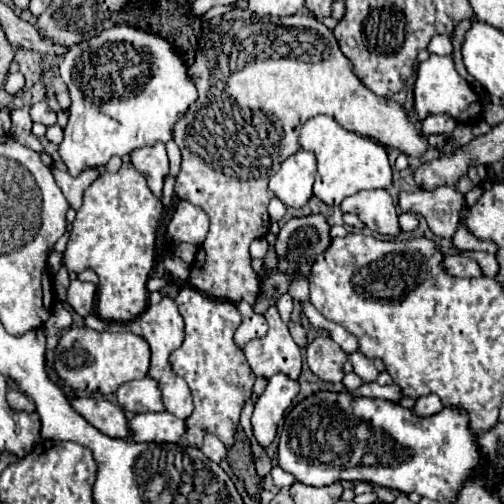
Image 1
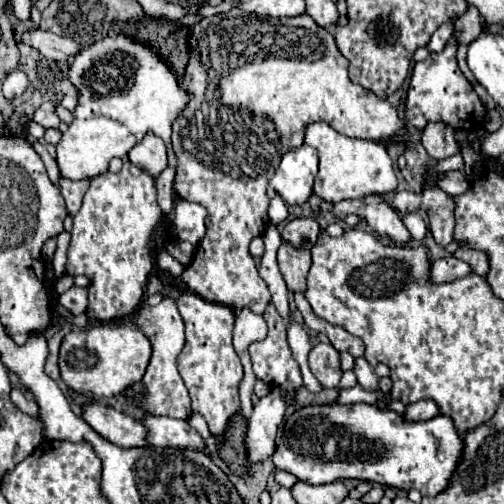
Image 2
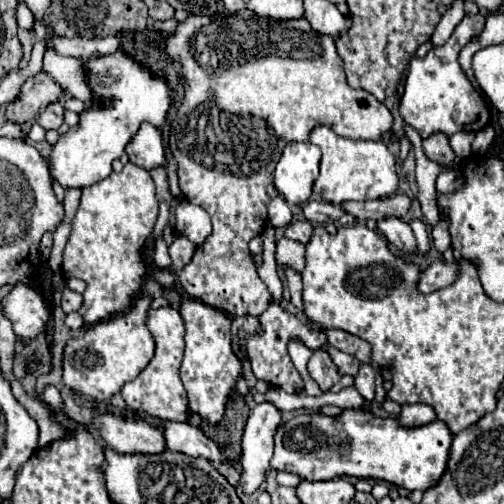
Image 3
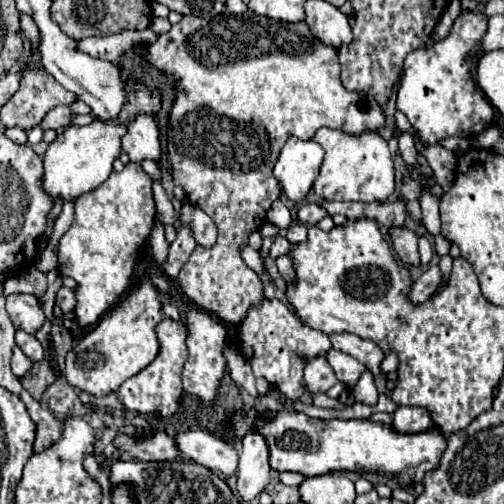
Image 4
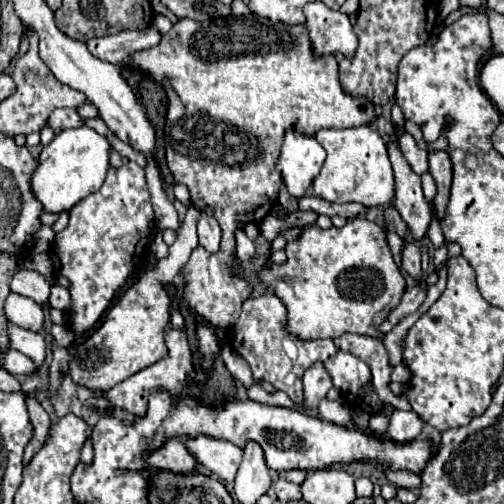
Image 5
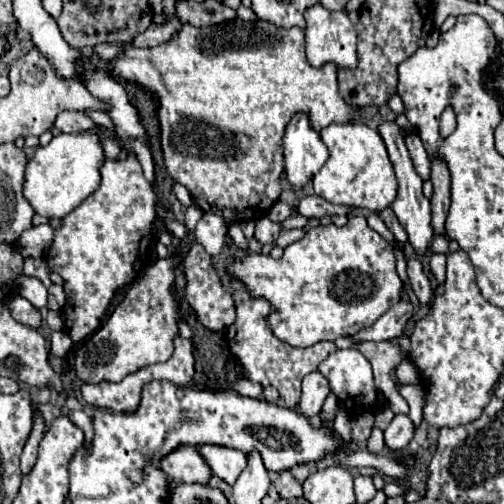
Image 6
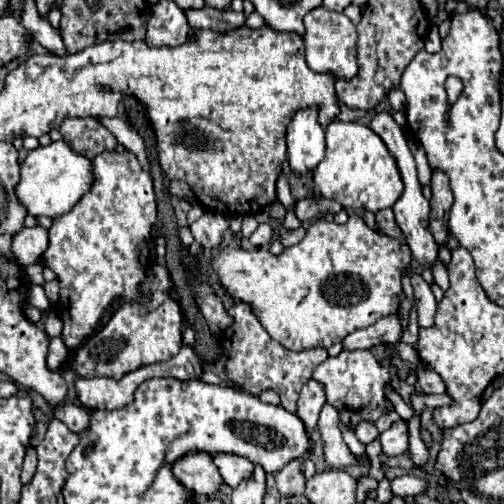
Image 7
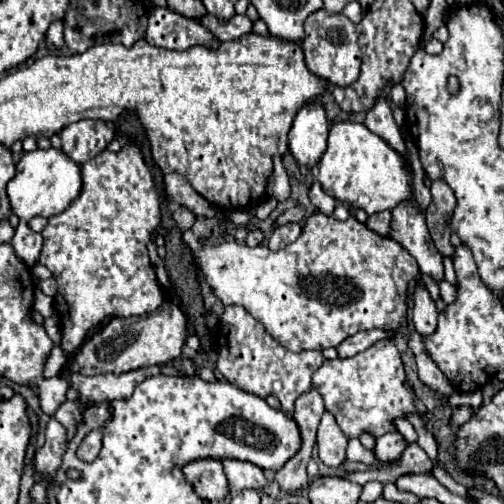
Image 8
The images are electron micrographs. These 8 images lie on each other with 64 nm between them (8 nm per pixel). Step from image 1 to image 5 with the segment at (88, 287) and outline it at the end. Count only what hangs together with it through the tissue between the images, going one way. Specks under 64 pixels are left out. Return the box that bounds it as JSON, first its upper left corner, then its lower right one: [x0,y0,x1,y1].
[50,284,70,310]

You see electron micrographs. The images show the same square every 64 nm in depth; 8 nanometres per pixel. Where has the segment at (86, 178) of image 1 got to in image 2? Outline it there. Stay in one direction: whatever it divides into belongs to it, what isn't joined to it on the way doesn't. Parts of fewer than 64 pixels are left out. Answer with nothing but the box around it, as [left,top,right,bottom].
[58,176,90,216]

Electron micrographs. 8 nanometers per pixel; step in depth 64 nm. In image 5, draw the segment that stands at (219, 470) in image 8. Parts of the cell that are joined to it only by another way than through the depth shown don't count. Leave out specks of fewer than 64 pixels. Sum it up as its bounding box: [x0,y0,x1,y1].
[144,438,196,474]

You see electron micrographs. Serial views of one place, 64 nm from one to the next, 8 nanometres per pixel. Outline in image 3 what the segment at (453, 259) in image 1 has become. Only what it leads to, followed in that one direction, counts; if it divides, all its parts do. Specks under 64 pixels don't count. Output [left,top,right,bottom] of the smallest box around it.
[418,260,460,294]

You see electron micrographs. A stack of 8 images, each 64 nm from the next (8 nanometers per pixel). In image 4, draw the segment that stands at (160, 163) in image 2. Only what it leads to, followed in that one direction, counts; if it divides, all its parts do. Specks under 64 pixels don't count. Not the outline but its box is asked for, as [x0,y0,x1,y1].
[122,116,160,162]

